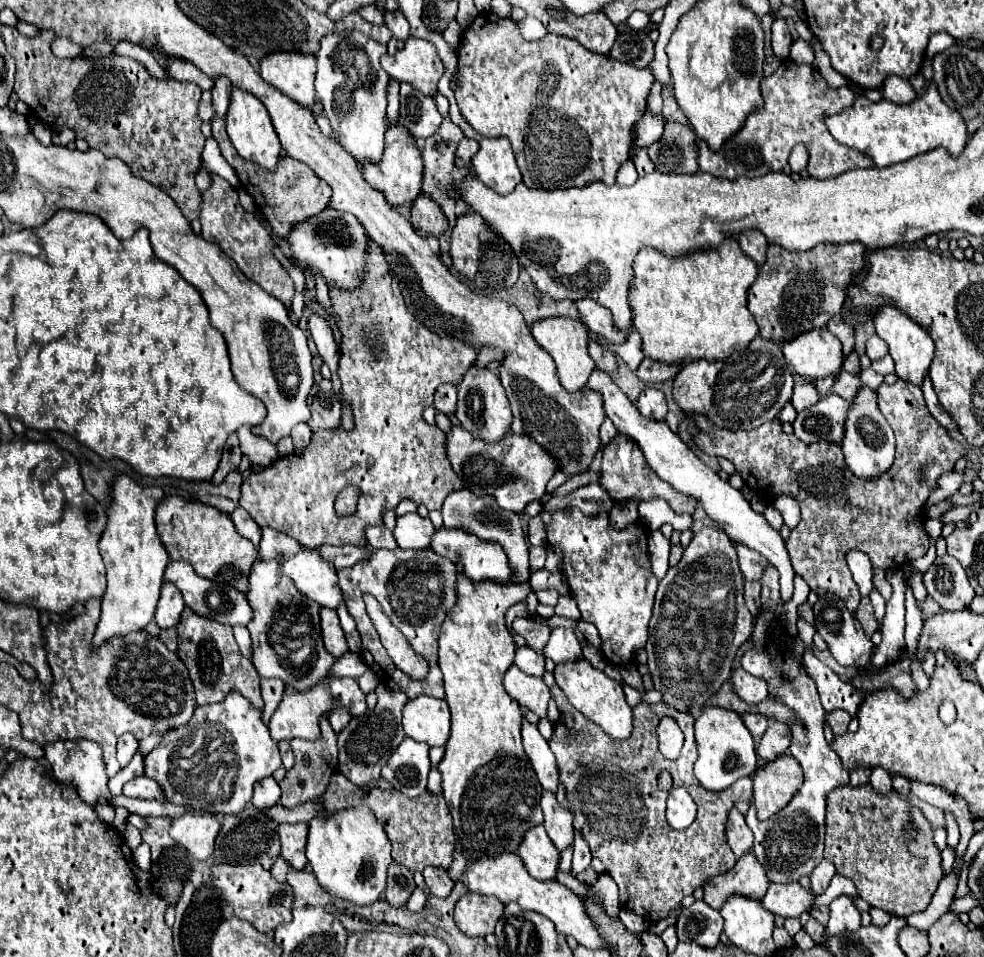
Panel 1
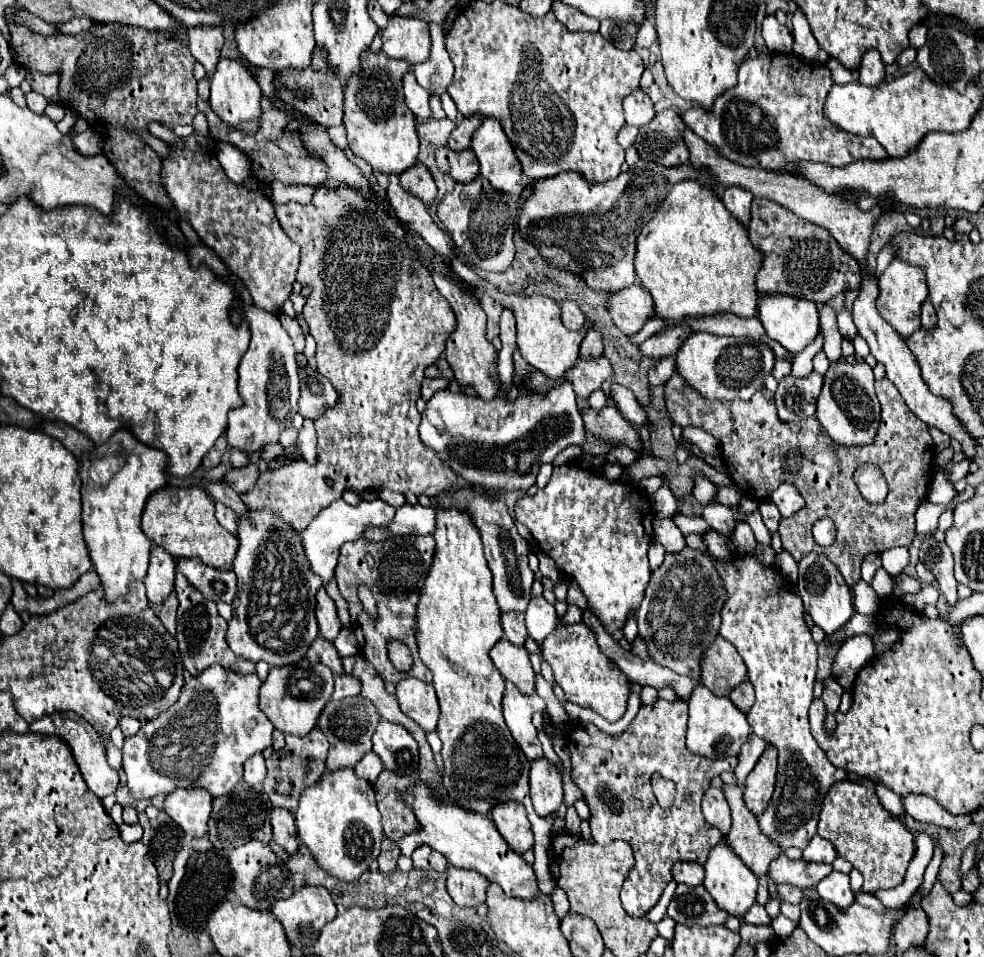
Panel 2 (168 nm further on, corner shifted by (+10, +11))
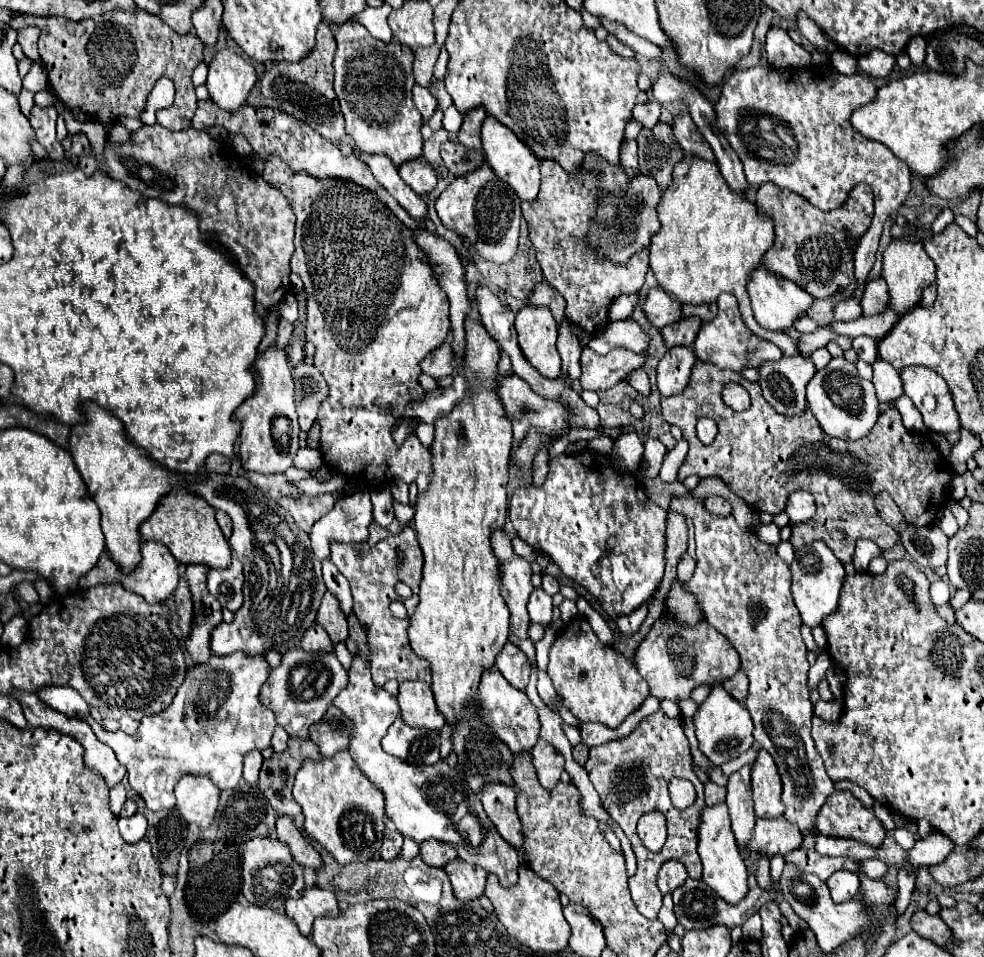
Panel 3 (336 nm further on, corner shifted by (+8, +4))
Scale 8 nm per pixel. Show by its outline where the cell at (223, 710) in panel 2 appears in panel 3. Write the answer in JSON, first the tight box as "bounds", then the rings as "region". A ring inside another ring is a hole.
{"bounds":[76,658,276,810],"region":[[[220,658],[196,666],[198,676],[186,676],[172,704],[154,718],[144,716],[134,736],[106,732],[90,714],[76,716],[90,724],[96,738],[108,744],[128,770],[132,790],[150,810],[170,810],[176,804],[174,784],[186,774],[208,774],[220,790],[236,788],[242,780],[242,760],[250,750],[270,746],[276,716],[260,704],[260,688],[268,678],[266,658]],[[216,666],[234,678],[216,678]]]}

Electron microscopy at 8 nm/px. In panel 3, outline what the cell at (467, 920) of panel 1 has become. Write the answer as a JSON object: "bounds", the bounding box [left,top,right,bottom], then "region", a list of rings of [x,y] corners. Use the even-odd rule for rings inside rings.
{"bounds":[444,858,488,902],"region":[[[460,858],[458,860],[450,860],[444,866],[446,874],[450,876],[452,888],[454,888],[454,896],[462,902],[470,902],[478,896],[484,894],[484,884],[486,884],[486,876],[488,872],[484,872],[484,868],[476,868],[472,864],[464,864]]]}

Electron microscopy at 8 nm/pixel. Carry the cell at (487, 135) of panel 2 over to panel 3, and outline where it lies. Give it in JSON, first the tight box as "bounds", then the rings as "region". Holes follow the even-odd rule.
{"bounds":[482,116,540,200],"region":[[[486,116],[484,124],[482,124],[482,146],[484,146],[486,160],[490,162],[492,170],[496,172],[496,176],[500,180],[508,182],[512,186],[512,190],[518,194],[520,200],[534,200],[538,196],[540,160],[510,128],[500,124],[500,120],[496,120],[492,116]]]}

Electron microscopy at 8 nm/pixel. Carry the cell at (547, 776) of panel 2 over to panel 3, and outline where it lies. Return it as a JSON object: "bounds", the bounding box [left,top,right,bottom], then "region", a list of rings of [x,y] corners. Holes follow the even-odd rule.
{"bounds":[532,740,564,790],"region":[[[538,740],[538,744],[532,748],[532,762],[538,772],[540,784],[548,790],[554,788],[564,770],[564,756],[552,744]]]}

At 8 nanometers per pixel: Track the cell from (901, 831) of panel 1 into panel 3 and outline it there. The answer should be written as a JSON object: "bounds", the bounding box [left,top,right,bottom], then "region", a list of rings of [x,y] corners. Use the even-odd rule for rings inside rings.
{"bounds":[816,792,886,844],"region":[[[832,792],[816,816],[820,834],[858,838],[866,844],[882,844],[886,832],[874,812],[866,808],[852,792]]]}

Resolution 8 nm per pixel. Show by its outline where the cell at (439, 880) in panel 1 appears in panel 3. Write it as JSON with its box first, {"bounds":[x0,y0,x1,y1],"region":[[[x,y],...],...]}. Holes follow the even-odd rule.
{"bounds":[420,840,456,868],"region":[[[426,840],[420,844],[420,856],[426,864],[442,868],[448,860],[456,858],[456,848],[452,848],[452,844],[440,844],[438,840]]]}

